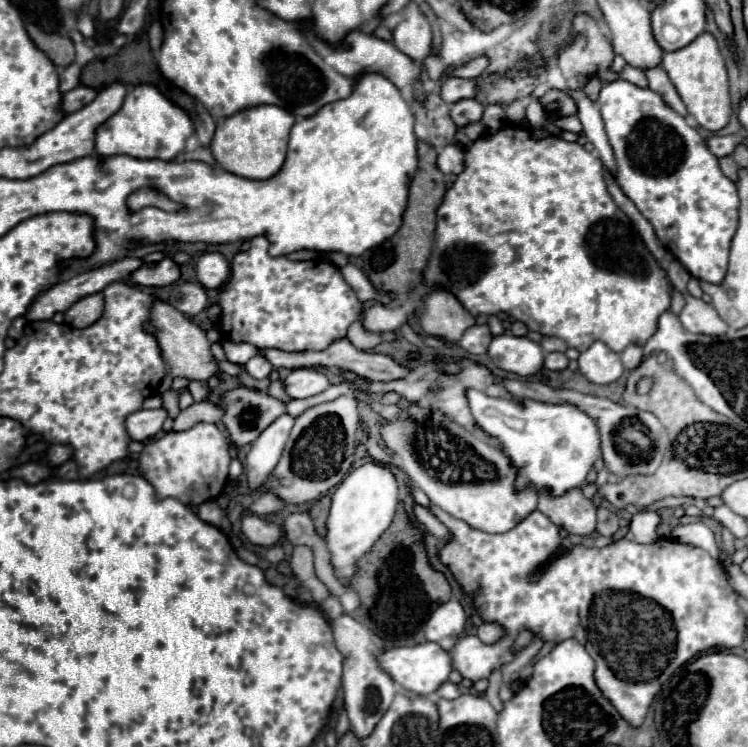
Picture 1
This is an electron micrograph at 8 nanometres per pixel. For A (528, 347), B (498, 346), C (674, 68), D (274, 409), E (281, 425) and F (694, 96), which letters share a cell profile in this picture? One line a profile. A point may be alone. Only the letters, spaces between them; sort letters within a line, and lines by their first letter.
A B
C F
D
E

